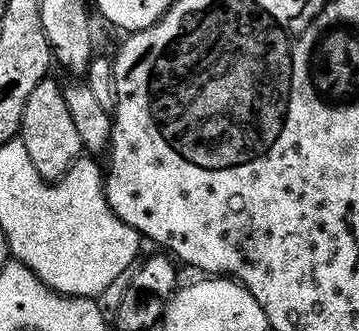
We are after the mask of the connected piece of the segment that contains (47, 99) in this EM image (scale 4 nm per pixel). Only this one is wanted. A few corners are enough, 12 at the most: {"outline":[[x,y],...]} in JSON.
{"outline":[[65,89],[31,90],[19,137],[46,181],[82,155]]}

